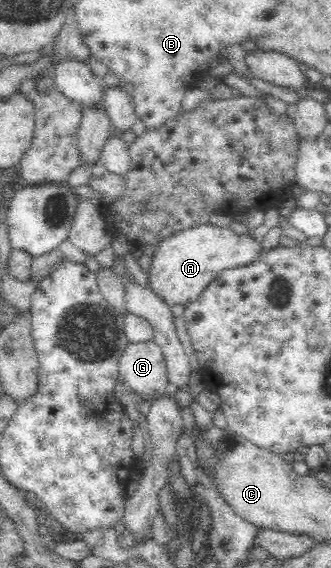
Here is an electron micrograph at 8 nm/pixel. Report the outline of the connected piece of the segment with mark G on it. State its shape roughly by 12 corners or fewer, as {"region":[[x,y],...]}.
{"region":[[129,343],[119,379],[147,399],[168,384],[161,347]]}

